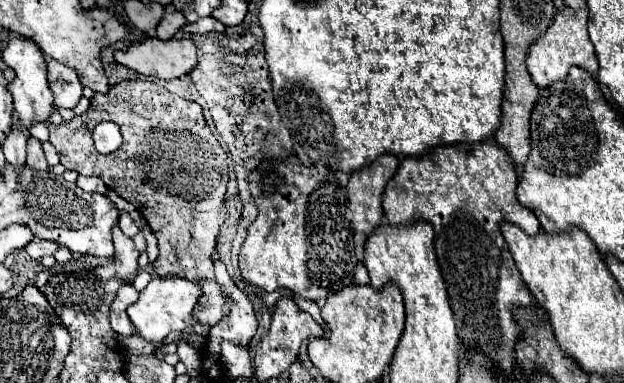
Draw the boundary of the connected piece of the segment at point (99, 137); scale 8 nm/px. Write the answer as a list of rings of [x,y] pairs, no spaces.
[[[101,122],[95,126],[93,130],[93,140],[95,140],[95,148],[101,154],[109,154],[113,150],[117,150],[123,142],[119,126],[115,122]]]

